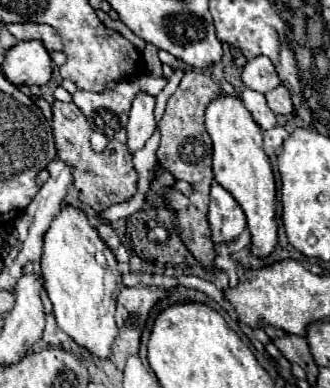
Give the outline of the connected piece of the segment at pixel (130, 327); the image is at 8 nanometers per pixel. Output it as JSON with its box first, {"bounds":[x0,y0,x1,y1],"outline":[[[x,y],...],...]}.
{"bounds":[113,287,169,371],"outline":[[[123,287],[117,297],[117,327],[119,335],[113,343],[113,363],[123,371],[129,355],[135,355],[141,345],[141,333],[147,325],[151,309],[169,295],[169,291],[149,287]]]}

